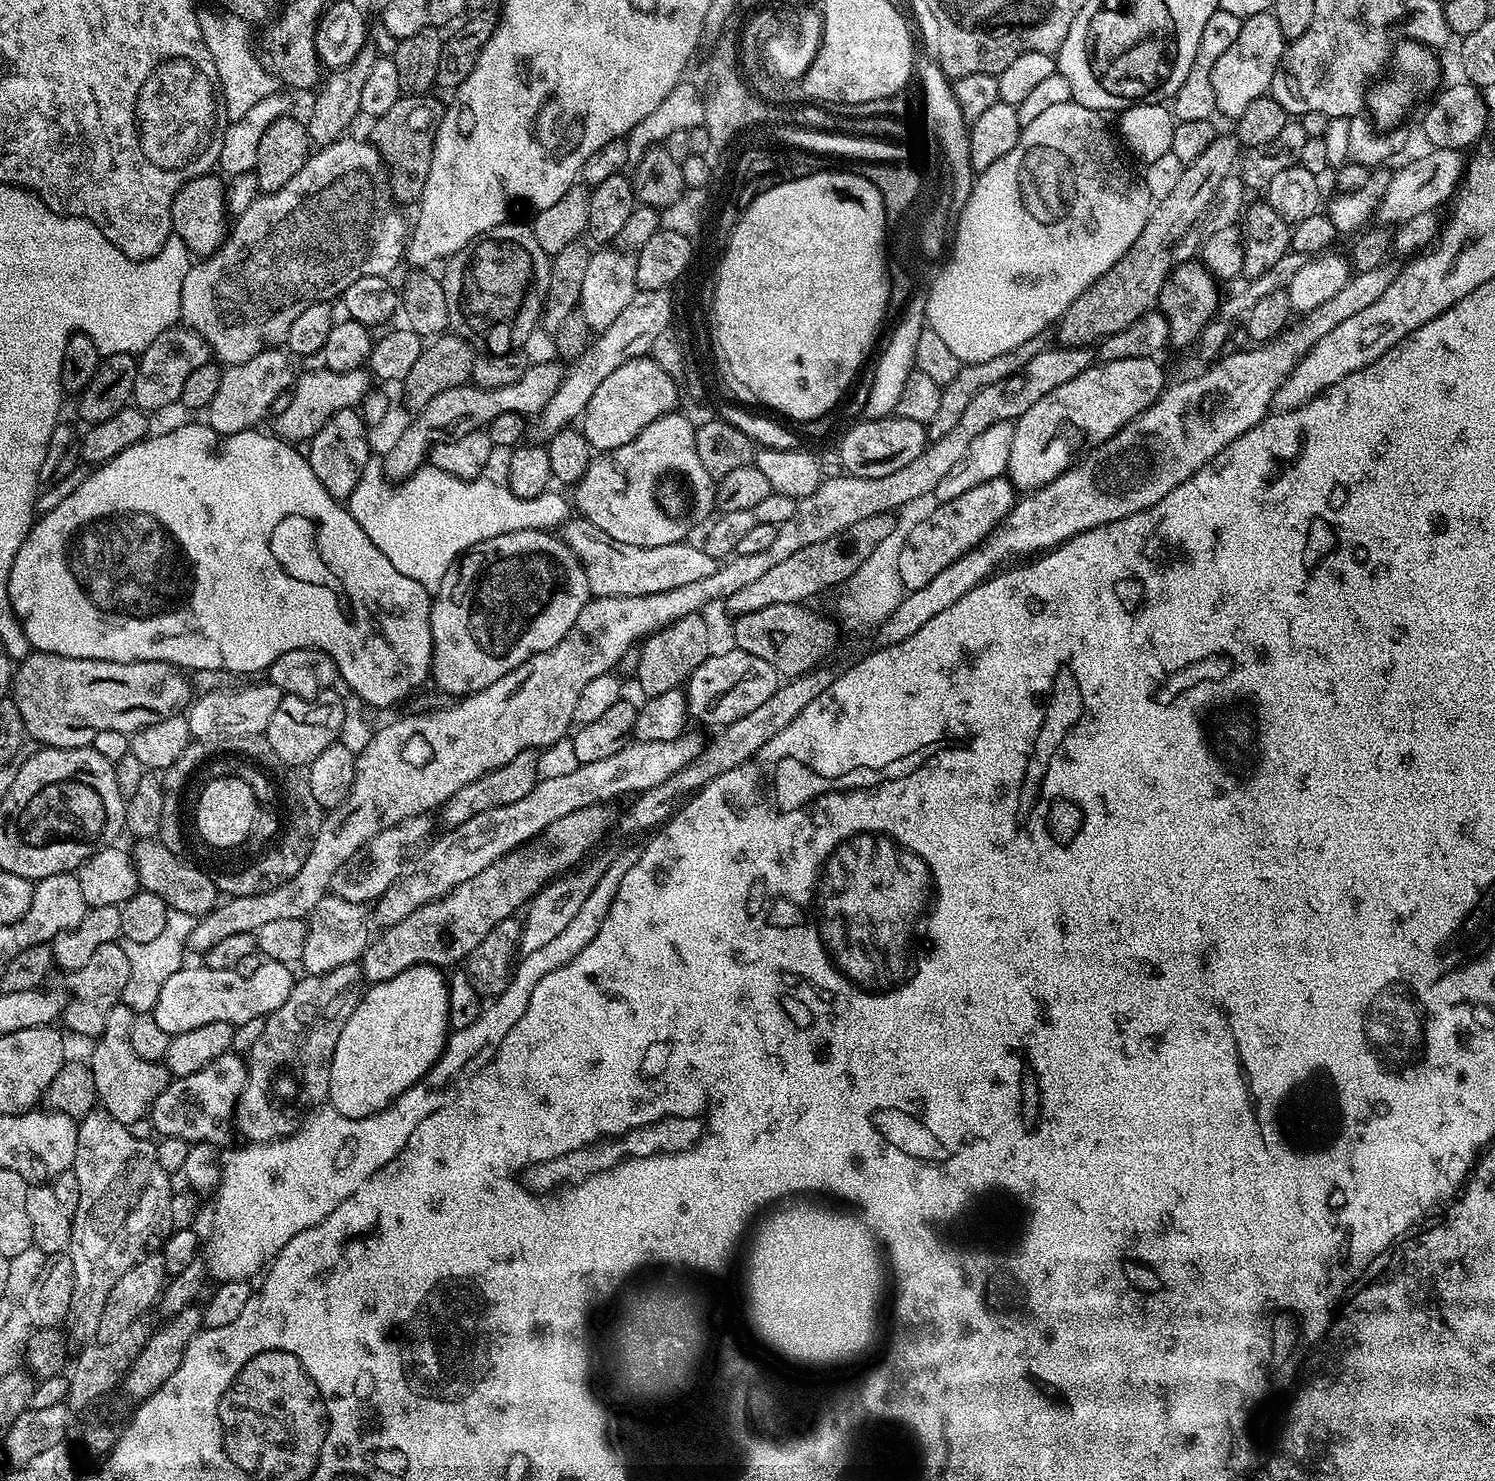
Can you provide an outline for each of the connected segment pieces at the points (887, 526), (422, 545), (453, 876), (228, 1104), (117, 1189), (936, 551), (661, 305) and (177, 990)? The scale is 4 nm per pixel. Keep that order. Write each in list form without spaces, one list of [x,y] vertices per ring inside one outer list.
[[[879,512],[877,516],[862,518],[862,522],[854,522],[854,526],[838,533],[834,538],[826,538],[826,542],[814,542],[814,546],[797,550],[791,558],[786,558],[786,562],[772,567],[767,574],[762,574],[753,583],[723,597],[729,617],[753,614],[756,610],[778,603],[804,604],[811,596],[816,596],[827,588],[847,583],[862,562],[866,561],[881,541],[893,531],[895,522],[896,516],[893,513]]]
[[[372,458],[362,470],[358,486],[354,486],[346,507],[354,522],[366,530],[366,538],[370,538],[370,542],[374,542],[374,546],[390,558],[394,570],[406,574],[406,578],[414,578],[414,582],[421,584],[428,593],[435,594],[452,565],[478,542],[486,542],[490,538],[498,538],[498,534],[510,534],[514,530],[556,530],[570,519],[569,497],[567,500],[560,492],[549,490],[538,494],[538,498],[518,498],[518,494],[508,489],[507,483],[495,484],[488,479],[463,480],[425,466],[407,480],[393,483],[385,476],[383,463]]]
[[[686,730],[670,742],[630,742],[611,758],[580,764],[571,774],[559,778],[539,779],[526,798],[482,810],[482,814],[474,814],[474,818],[469,818],[467,822],[447,829],[443,833],[445,836],[437,835],[419,853],[420,861],[412,875],[403,875],[374,901],[370,916],[375,927],[377,924],[377,929],[383,930],[394,926],[402,922],[406,914],[414,914],[418,906],[442,899],[448,892],[462,886],[462,882],[470,882],[474,874],[482,874],[486,866],[501,860],[507,852],[515,852],[535,840],[542,830],[546,830],[546,826],[550,826],[550,822],[558,822],[558,818],[566,818],[566,814],[574,814],[574,810],[582,810],[586,806],[608,804],[619,796],[631,797],[645,792],[650,790],[650,786],[658,786],[658,782],[678,774],[682,766],[698,758],[706,743],[705,737],[692,731]]]
[[[235,1051],[222,1054],[222,1058],[214,1058],[210,1066],[202,1066],[198,1074],[186,1074],[169,1079],[166,1090],[158,1094],[152,1103],[150,1119],[152,1130],[157,1137],[182,1138],[188,1145],[208,1143],[215,1146],[223,1146],[231,1136],[234,1136],[234,1117],[236,1104],[240,1101],[242,1090],[246,1086],[246,1074],[248,1065],[243,1055],[236,1056]]]
[[[94,1110],[78,1124],[78,1150],[72,1163],[78,1178],[78,1210],[72,1215],[72,1233],[66,1253],[74,1266],[74,1290],[71,1295],[66,1335],[73,1345],[85,1346],[99,1337],[102,1310],[106,1297],[118,1283],[118,1278],[140,1261],[145,1251],[144,1239],[152,1223],[161,1215],[170,1197],[170,1174],[158,1166],[156,1144],[152,1140],[139,1140],[130,1134],[128,1125],[120,1124],[109,1112]]]
[[[1003,475],[982,482],[982,486],[974,486],[974,490],[966,490],[966,494],[958,494],[958,498],[939,501],[934,514],[911,531],[899,555],[897,568],[903,587],[913,592],[930,586],[930,581],[946,570],[950,562],[958,562],[958,558],[971,548],[979,548],[980,543],[1008,517],[1017,499],[1017,488],[1007,475]]]
[[[667,289],[662,291],[638,290],[632,301],[616,317],[612,325],[604,332],[599,333],[590,343],[585,353],[571,363],[565,371],[558,390],[546,402],[546,406],[537,412],[534,419],[527,425],[526,432],[533,441],[547,442],[554,438],[563,428],[571,428],[583,417],[590,398],[594,398],[594,390],[598,390],[604,379],[622,362],[630,362],[639,356],[649,355],[650,348],[661,332],[671,327],[674,314],[672,295]]]
[[[273,960],[260,962],[249,976],[243,976],[240,970],[183,966],[163,983],[151,1014],[154,1022],[158,1022],[158,1027],[166,1030],[170,1037],[186,1030],[195,1030],[197,1026],[206,1026],[206,1022],[226,1022],[233,1026],[248,1024],[251,1020],[260,1022],[278,1010],[286,998],[290,998],[294,983],[292,971],[289,965]]]

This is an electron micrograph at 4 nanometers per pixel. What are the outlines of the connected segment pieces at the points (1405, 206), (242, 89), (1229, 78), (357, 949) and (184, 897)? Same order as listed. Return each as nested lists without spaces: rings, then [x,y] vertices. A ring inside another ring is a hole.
[[[1432,148],[1427,151],[1389,175],[1386,194],[1382,194],[1375,214],[1381,225],[1395,226],[1417,214],[1435,212],[1441,207],[1439,204],[1457,195],[1466,171],[1465,157],[1460,157],[1463,155],[1454,148]]]
[[[199,9],[196,21],[203,41],[206,42],[206,48],[214,59],[217,85],[225,115],[233,121],[244,117],[250,112],[251,107],[263,98],[275,95],[280,84],[259,58],[254,45],[254,34],[251,34],[253,31],[245,20],[232,12],[214,10]]]
[[[1271,10],[1243,17],[1238,38],[1226,49],[1226,54],[1214,62],[1214,102],[1222,117],[1238,118],[1254,102],[1254,98],[1265,95],[1272,87],[1272,79],[1278,70],[1286,41]]]
[[[331,894],[324,896],[322,902],[318,902],[318,906],[314,906],[312,913],[307,916],[306,923],[306,946],[302,946],[299,963],[310,976],[321,976],[330,970],[338,970],[338,966],[357,963],[370,943],[370,916],[365,905],[346,902],[346,898]]]
[[[141,839],[136,849],[131,849],[130,855],[136,873],[140,879],[140,887],[150,894],[158,894],[162,902],[166,902],[169,909],[182,911],[197,918],[211,912],[218,903],[216,881],[210,875],[207,876],[200,868],[179,860],[180,856],[171,852],[166,846],[160,844],[158,839]]]

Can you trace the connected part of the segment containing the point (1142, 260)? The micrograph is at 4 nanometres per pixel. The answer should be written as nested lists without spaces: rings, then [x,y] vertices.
[[[1220,134],[1217,135],[1214,142],[1210,142],[1210,146],[1206,146],[1206,150],[1202,150],[1202,154],[1198,154],[1198,158],[1194,158],[1194,162],[1184,166],[1182,178],[1178,178],[1178,186],[1174,186],[1170,195],[1159,200],[1153,207],[1146,226],[1142,226],[1142,234],[1138,234],[1132,249],[1114,266],[1110,266],[1110,270],[1104,277],[1095,280],[1082,294],[1078,294],[1078,298],[1074,298],[1074,302],[1068,307],[1068,311],[1060,317],[1058,321],[1058,340],[1063,347],[1087,348],[1099,345],[1100,341],[1105,340],[1107,336],[1113,336],[1118,334],[1120,330],[1126,330],[1126,326],[1130,326],[1130,322],[1138,322],[1138,318],[1142,318],[1142,314],[1151,312],[1157,307],[1162,286],[1168,280],[1168,276],[1174,267],[1172,251],[1175,250],[1176,243],[1199,220],[1201,223],[1205,219],[1208,209],[1212,206],[1215,196],[1218,194],[1219,186],[1221,186],[1224,179],[1233,175],[1241,155],[1242,145],[1235,135],[1228,134],[1228,136],[1224,136],[1224,134]]]

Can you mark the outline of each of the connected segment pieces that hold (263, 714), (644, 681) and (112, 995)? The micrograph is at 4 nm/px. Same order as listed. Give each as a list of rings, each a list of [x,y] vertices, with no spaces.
[[[267,682],[250,684],[246,688],[232,688],[225,686],[216,692],[206,692],[197,695],[187,709],[188,725],[193,740],[218,740],[227,742],[234,738],[246,738],[246,734],[265,734],[270,726],[270,717],[274,710],[278,710],[278,702],[282,702],[284,693],[278,690],[278,686]]]
[[[700,612],[686,614],[662,630],[652,633],[640,644],[641,658],[634,675],[634,680],[640,683],[640,688],[644,691],[643,695],[650,697],[666,694],[666,690],[687,685],[694,670],[698,670],[698,666],[702,666],[702,662],[708,659],[708,645],[706,625]]]
[[[113,942],[98,946],[98,951],[87,960],[86,966],[71,973],[72,992],[70,991],[68,1004],[64,1007],[63,1027],[76,1036],[100,1036],[102,1030],[106,1030],[106,1017],[110,1015],[110,1010],[114,1010],[114,1006],[121,1003],[121,996],[129,977],[130,961],[126,958],[122,944]]]

